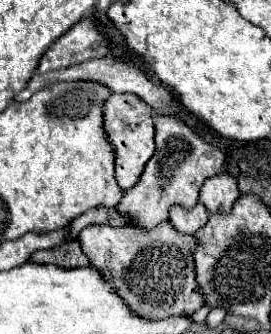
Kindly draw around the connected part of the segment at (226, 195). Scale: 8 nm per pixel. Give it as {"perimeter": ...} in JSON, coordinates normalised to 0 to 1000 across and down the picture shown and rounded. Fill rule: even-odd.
{"perimeter":[[[801,521],[742,557],[734,605],[749,605],[771,635],[845,635],[882,587],[875,539],[852,521]]]}

